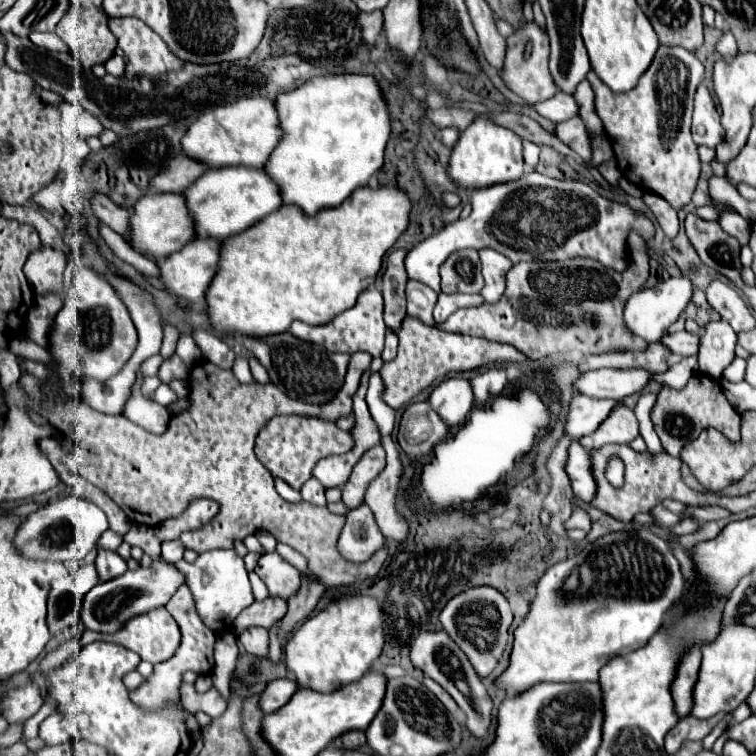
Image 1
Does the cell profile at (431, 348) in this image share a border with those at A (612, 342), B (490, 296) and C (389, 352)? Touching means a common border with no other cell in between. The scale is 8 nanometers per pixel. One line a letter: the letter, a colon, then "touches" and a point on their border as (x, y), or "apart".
A: touches (487, 340)
B: apart
C: touches (397, 348)

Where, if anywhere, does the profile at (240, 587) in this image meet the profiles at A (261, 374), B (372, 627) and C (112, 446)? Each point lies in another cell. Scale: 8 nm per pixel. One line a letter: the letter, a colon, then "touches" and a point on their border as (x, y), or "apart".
A: apart
B: apart
C: touches (216, 549)

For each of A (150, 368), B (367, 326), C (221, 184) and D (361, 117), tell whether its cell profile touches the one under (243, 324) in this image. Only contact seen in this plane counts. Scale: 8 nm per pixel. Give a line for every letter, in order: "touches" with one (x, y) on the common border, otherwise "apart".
A: apart
B: touches (329, 320)
C: touches (252, 225)
D: touches (324, 208)

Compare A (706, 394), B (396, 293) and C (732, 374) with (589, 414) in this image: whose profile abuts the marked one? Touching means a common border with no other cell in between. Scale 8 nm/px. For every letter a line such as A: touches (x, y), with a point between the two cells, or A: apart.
A: apart
B: apart
C: apart

